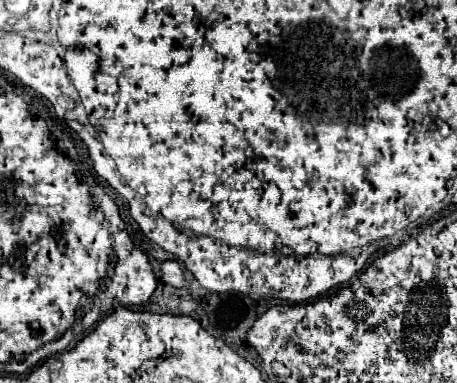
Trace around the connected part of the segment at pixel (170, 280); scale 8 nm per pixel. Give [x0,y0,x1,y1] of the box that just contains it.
[160,260,186,288]

